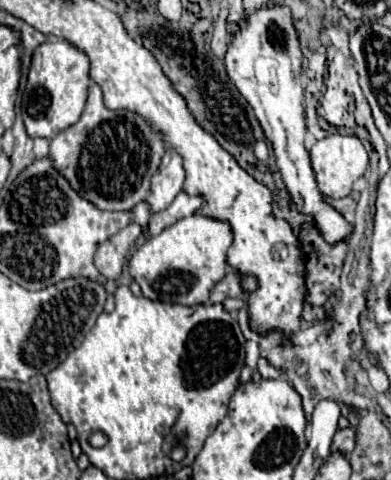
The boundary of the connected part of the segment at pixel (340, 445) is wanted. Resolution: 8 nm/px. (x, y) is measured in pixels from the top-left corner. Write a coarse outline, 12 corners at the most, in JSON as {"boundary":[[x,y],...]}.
{"boundary":[[352,425],[338,429],[332,451],[352,453],[356,431]]}

